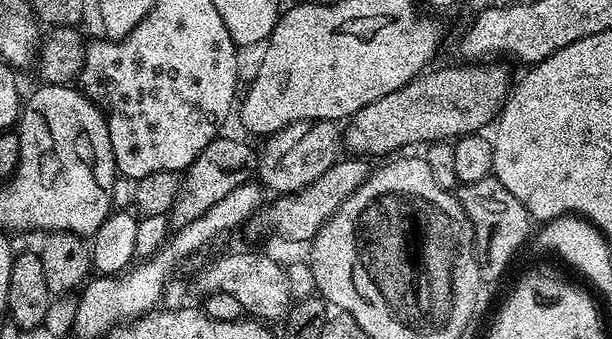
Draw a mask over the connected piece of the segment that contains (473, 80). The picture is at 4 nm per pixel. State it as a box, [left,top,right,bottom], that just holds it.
[342,62,510,158]

